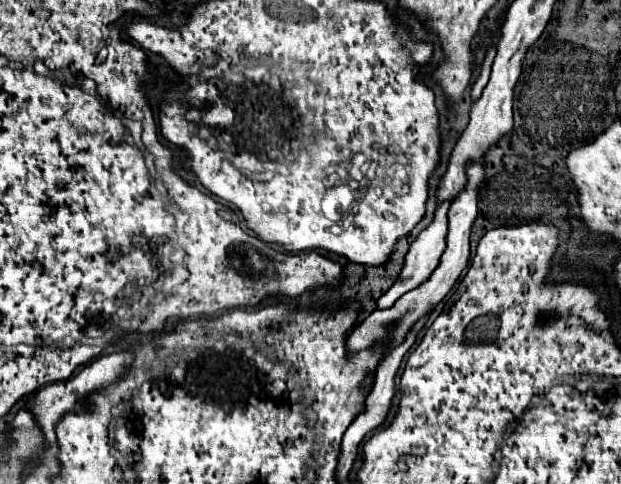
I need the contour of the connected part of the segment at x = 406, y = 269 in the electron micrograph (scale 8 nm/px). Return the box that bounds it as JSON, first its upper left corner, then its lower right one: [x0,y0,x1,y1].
[377,200,451,308]

